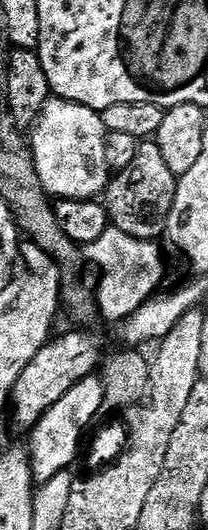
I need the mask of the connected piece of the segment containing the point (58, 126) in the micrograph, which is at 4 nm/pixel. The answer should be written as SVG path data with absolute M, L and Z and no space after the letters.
M49 98L29 132L37 178L41 178L41 186L47 195L78 201L94 201L102 197L109 183L107 139L109 133L100 113L77 102Z

